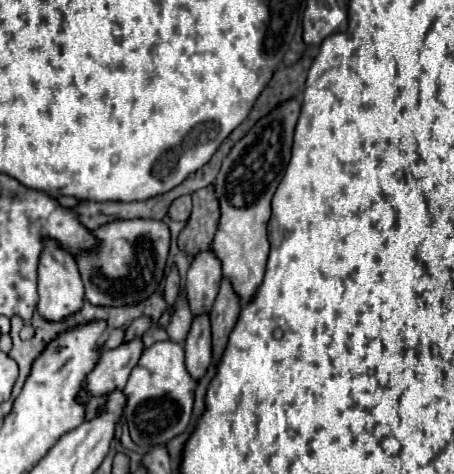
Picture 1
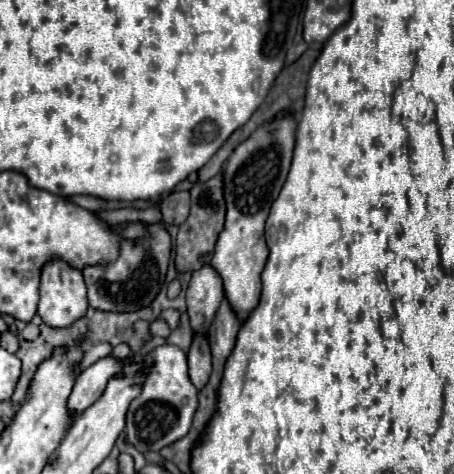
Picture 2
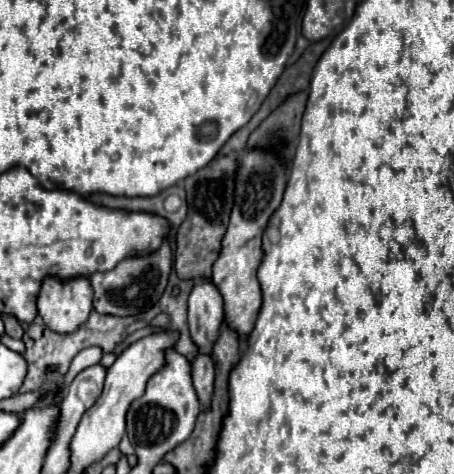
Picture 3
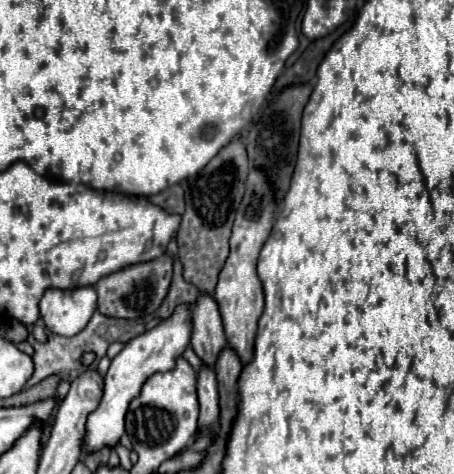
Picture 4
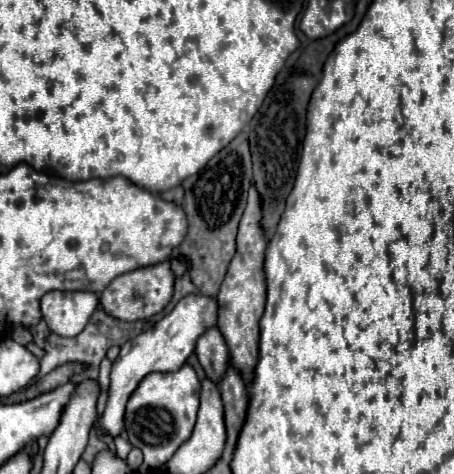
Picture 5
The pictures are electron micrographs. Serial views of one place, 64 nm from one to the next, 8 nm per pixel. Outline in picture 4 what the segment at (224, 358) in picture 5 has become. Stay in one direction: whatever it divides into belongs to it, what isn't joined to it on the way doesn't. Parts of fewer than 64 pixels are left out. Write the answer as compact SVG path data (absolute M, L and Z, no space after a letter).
M200 294L194 302L194 334L192 334L192 348L198 358L214 370L214 364L220 352L226 348L226 336L222 330L222 320L218 312L218 304L214 298Z

